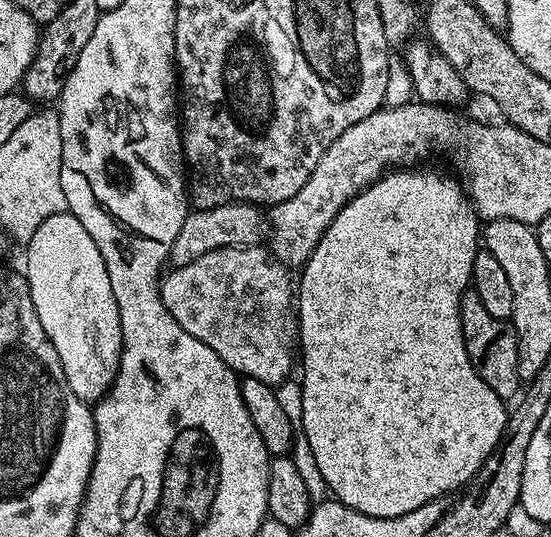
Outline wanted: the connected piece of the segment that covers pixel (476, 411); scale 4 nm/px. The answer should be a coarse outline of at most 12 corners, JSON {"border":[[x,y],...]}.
{"border":[[392,170],[297,280],[301,434],[377,518],[509,411],[465,350],[462,183]]}

